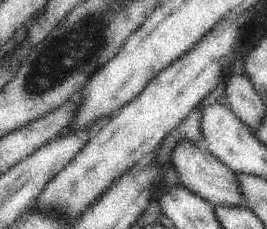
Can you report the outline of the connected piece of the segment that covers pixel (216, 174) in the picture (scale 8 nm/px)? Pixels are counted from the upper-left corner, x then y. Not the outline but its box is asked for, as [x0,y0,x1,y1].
[171,136,245,206]

